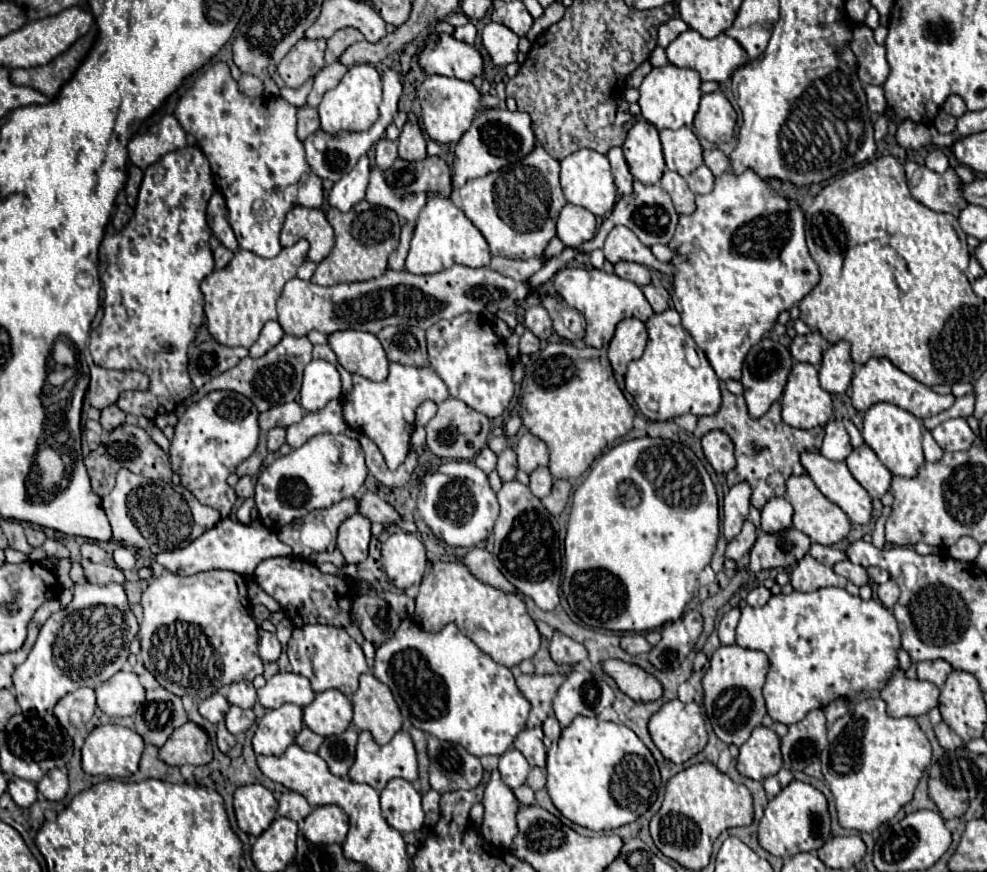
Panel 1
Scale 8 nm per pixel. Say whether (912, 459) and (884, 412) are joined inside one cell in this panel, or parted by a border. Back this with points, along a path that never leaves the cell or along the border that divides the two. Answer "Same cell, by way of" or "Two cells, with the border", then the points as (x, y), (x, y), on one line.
Same cell, by way of (915, 454), (907, 451)

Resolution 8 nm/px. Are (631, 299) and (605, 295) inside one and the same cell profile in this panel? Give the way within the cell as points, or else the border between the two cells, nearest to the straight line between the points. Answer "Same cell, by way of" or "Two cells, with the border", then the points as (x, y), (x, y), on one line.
Same cell, by way of (630, 292)

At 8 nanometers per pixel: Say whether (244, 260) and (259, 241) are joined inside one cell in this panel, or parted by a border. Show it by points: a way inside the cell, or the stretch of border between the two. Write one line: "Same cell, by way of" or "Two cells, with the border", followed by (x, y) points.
Two cells, with the border (239, 250), (252, 251), (253, 253), (257, 253), (257, 255), (260, 255), (264, 258), (273, 258), (281, 252), (282, 248)

